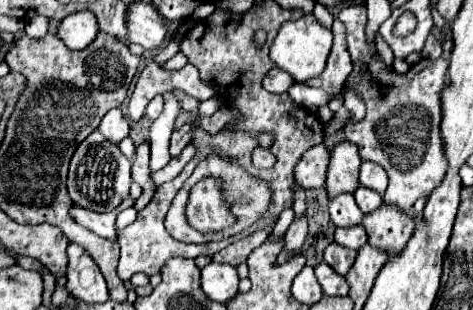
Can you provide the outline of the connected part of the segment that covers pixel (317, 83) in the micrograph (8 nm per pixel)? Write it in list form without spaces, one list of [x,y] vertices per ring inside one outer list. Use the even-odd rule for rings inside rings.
[[[335,19],[331,31],[333,31],[335,41],[333,41],[331,55],[327,59],[327,67],[325,67],[325,71],[319,77],[307,81],[307,85],[325,89],[331,95],[339,95],[343,85],[345,85],[347,75],[353,69],[353,65],[351,65],[351,57],[349,57],[347,45],[345,45],[345,27],[343,27],[343,23],[339,19]]]

